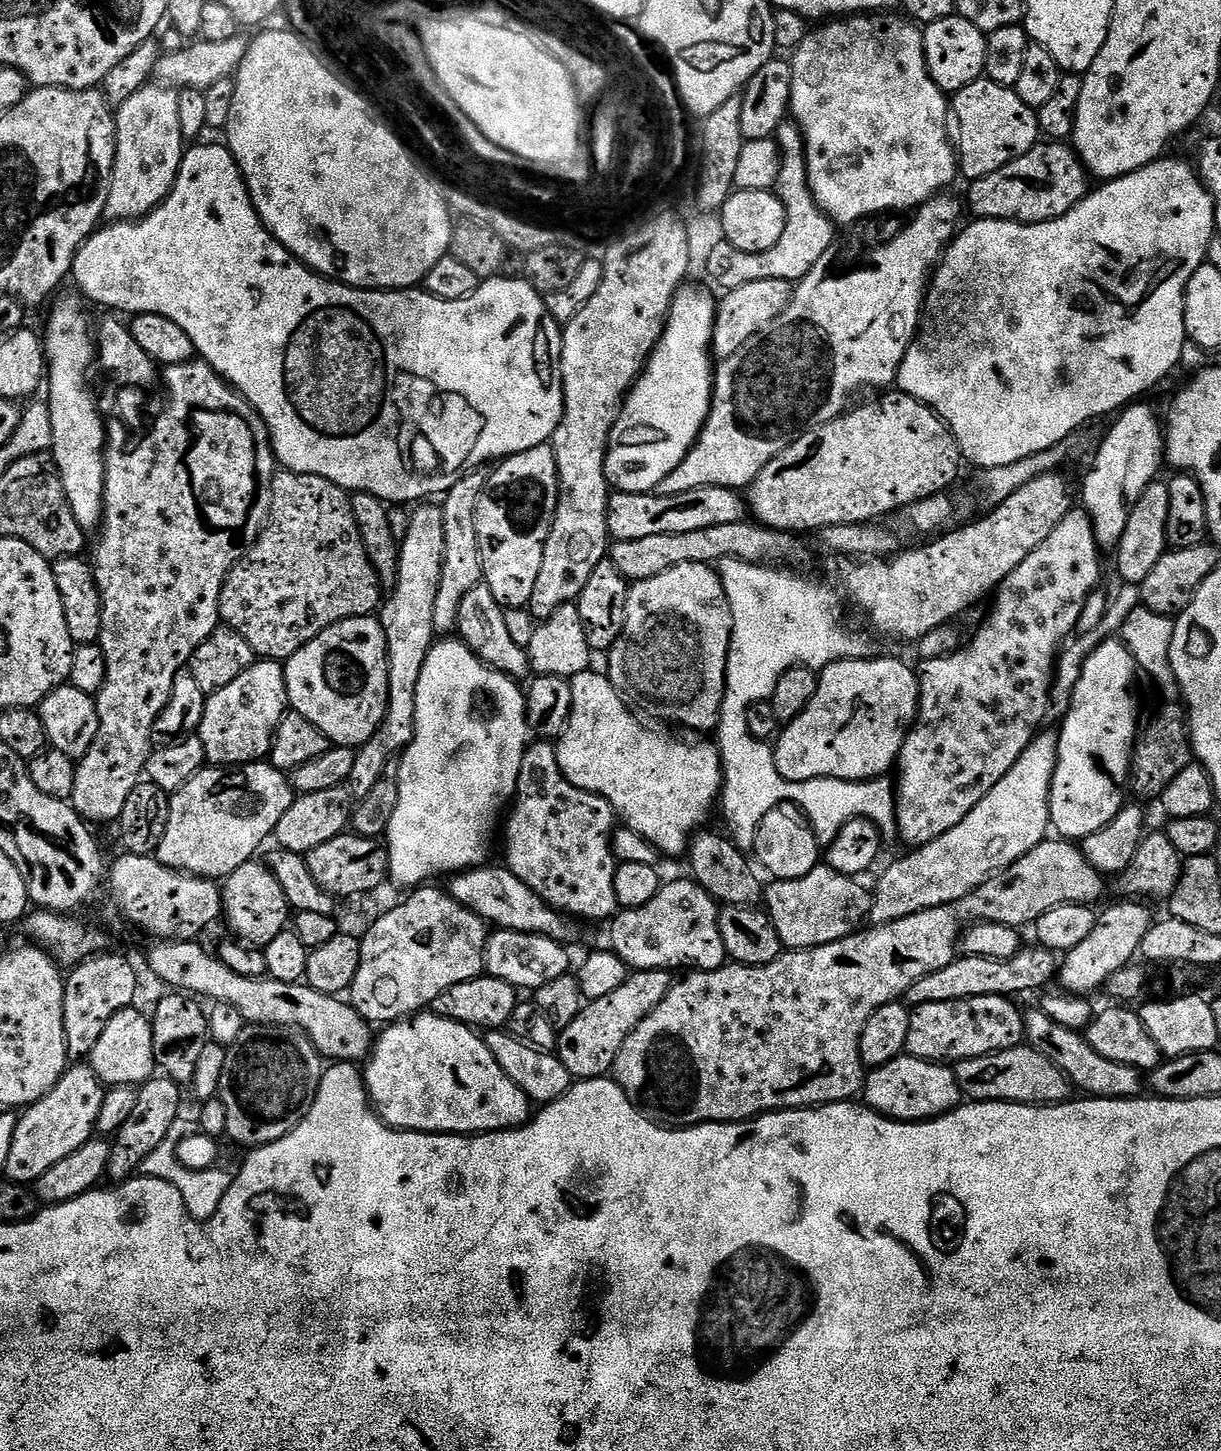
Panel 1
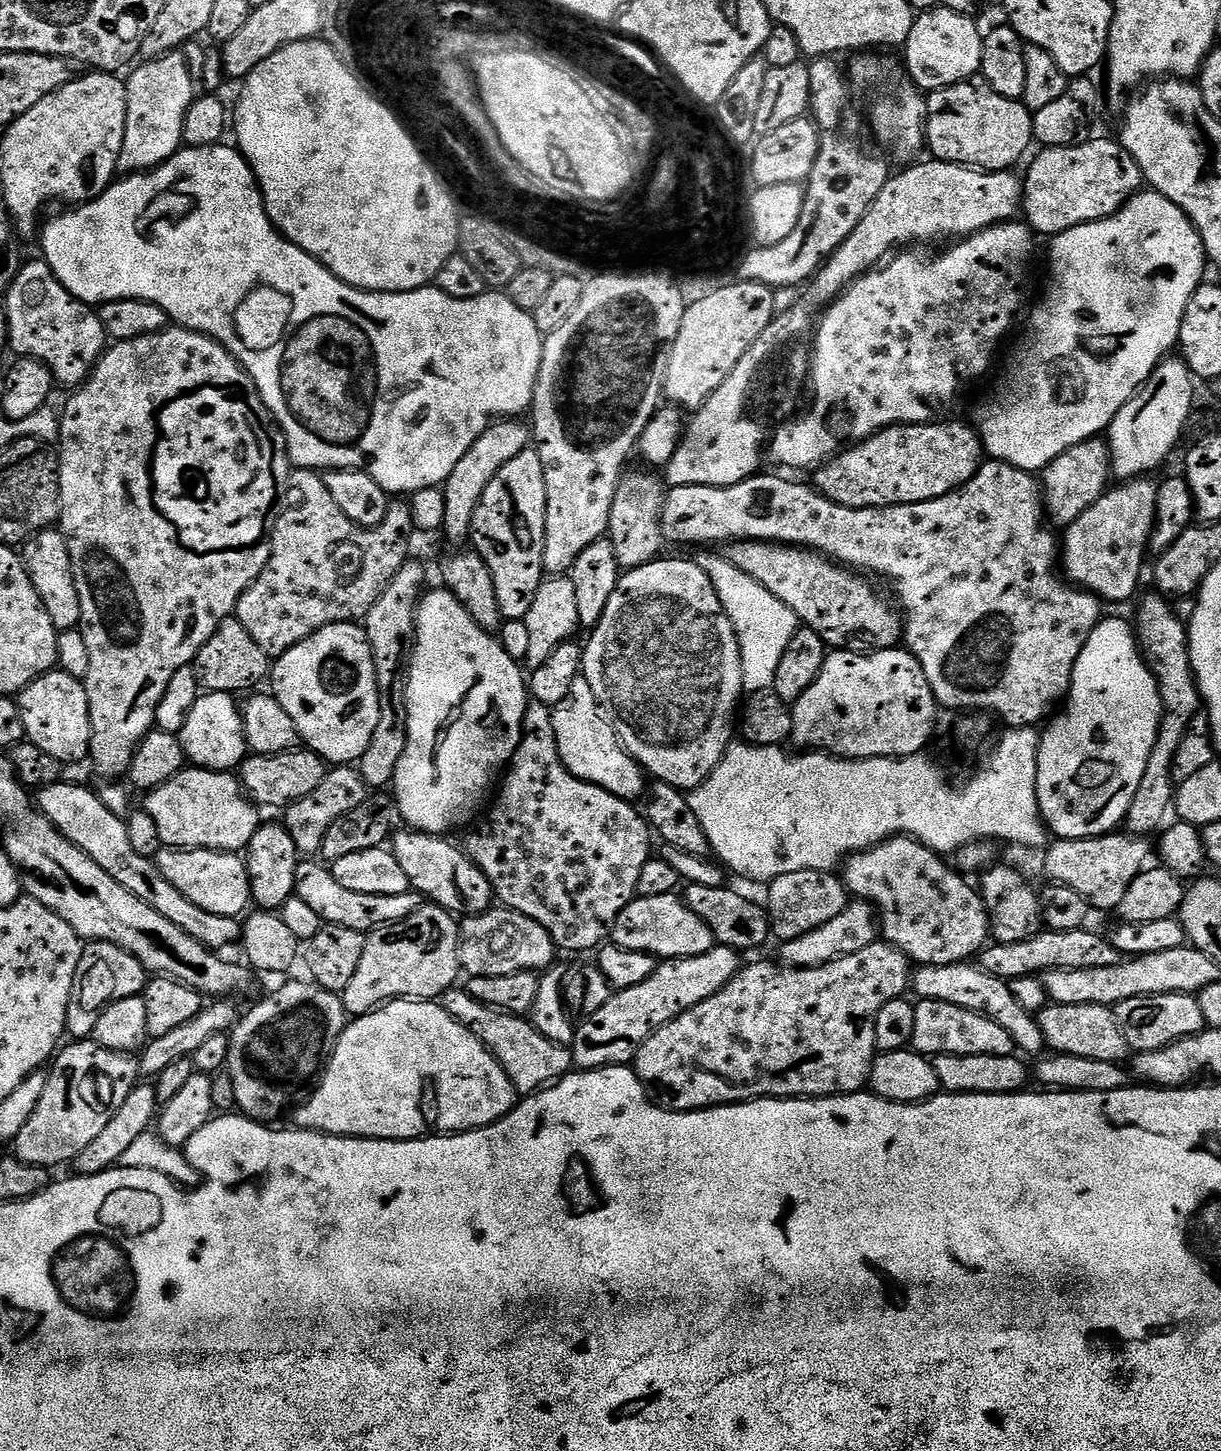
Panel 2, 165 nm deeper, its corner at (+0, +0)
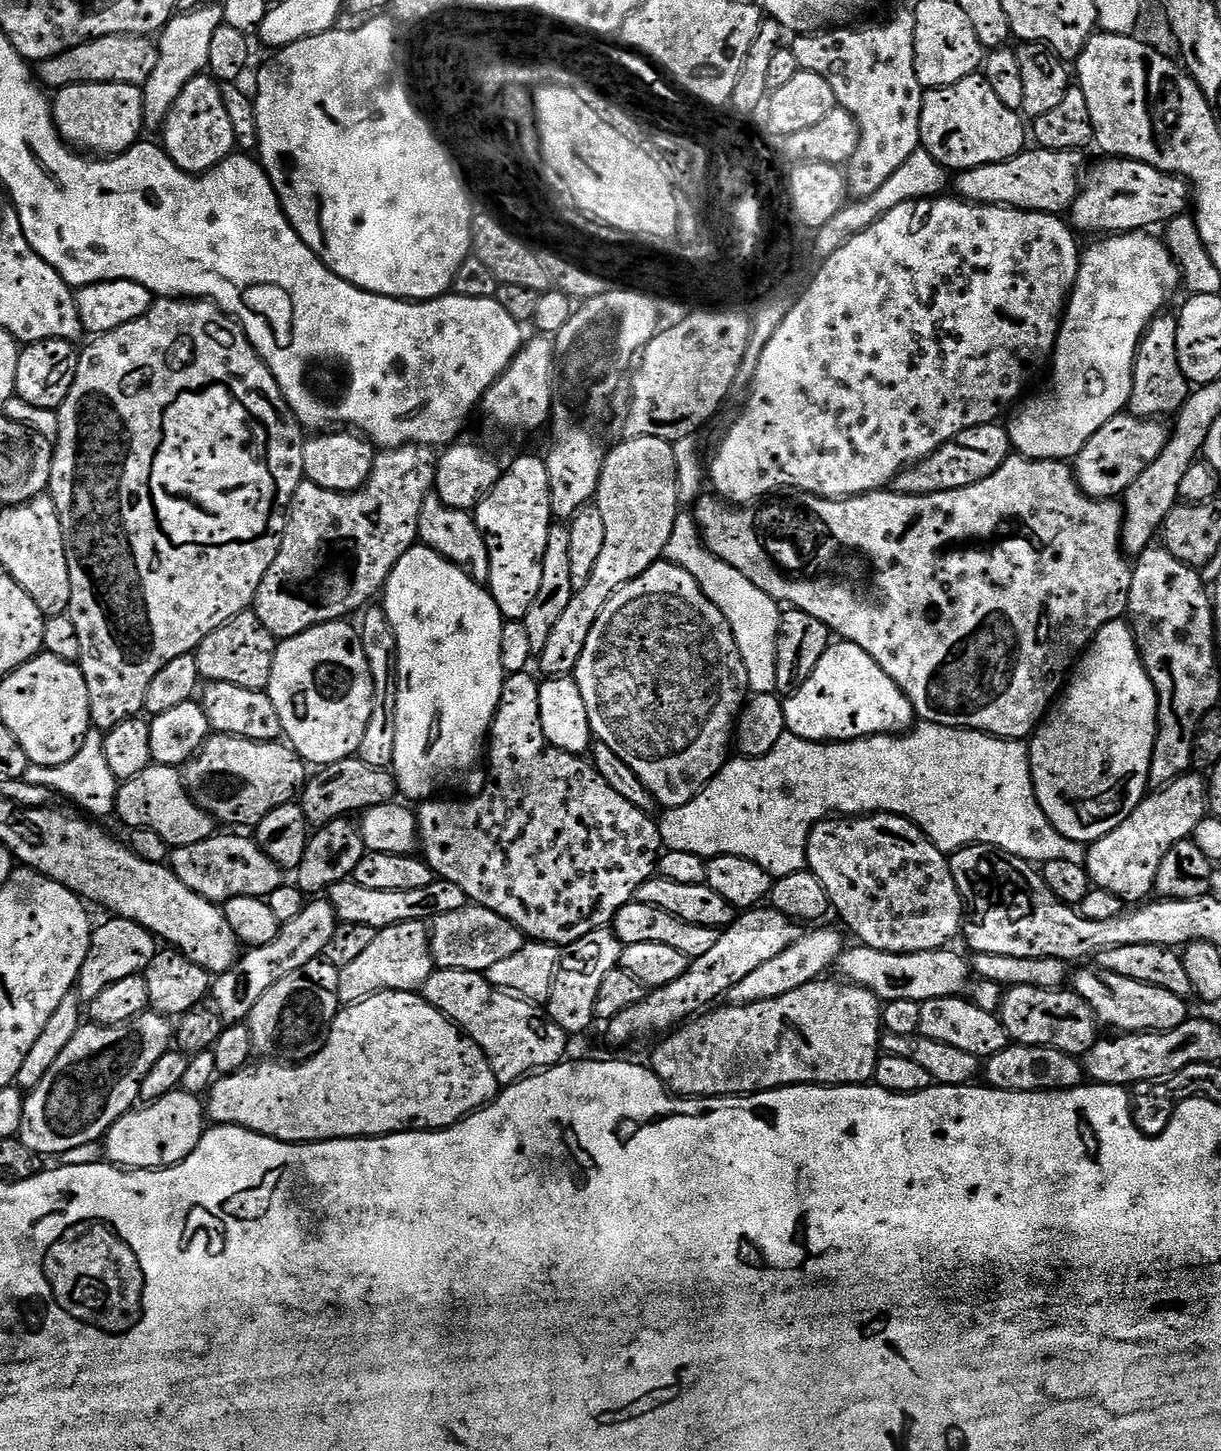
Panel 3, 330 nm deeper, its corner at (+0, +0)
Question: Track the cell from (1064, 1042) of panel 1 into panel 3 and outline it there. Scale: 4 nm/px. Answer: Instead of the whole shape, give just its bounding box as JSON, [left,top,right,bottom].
[838,946,970,1004]

